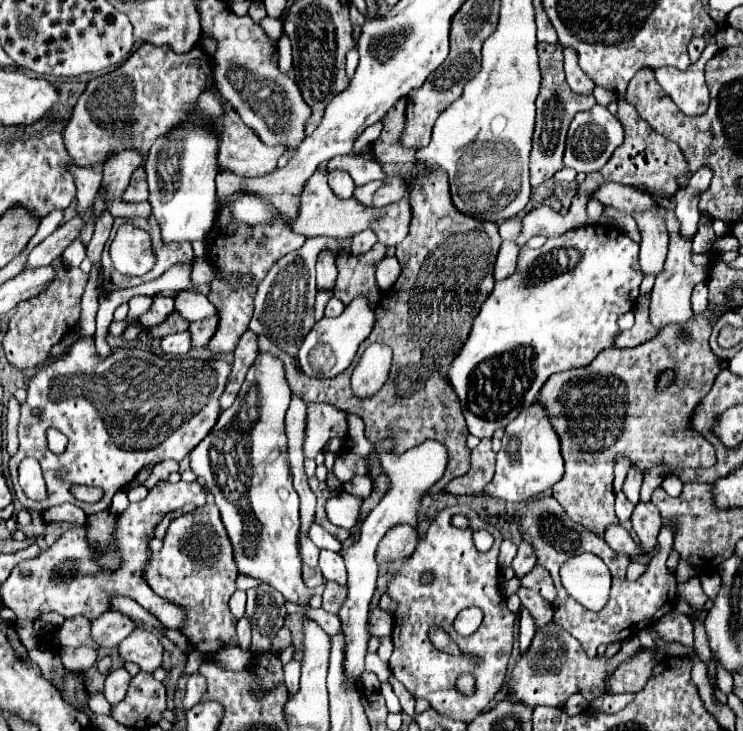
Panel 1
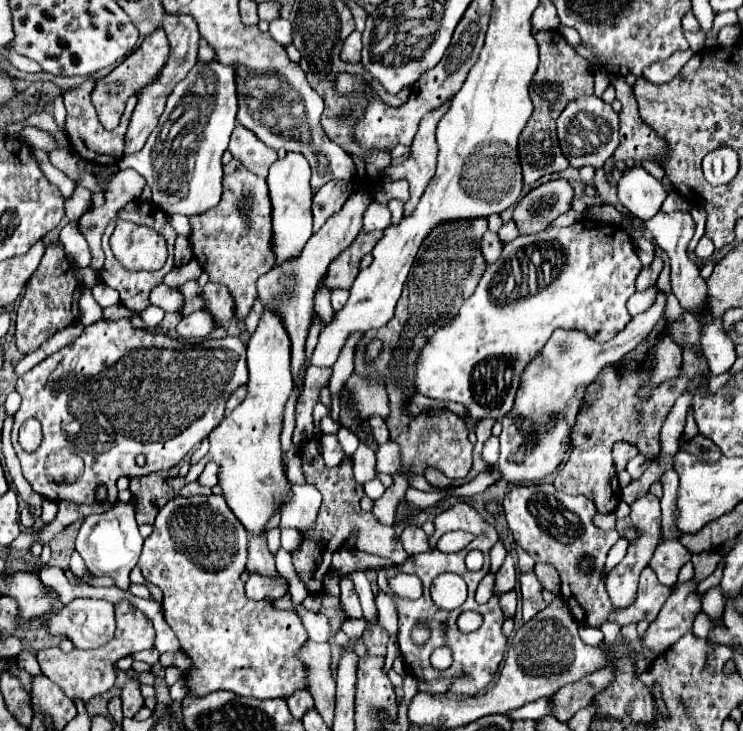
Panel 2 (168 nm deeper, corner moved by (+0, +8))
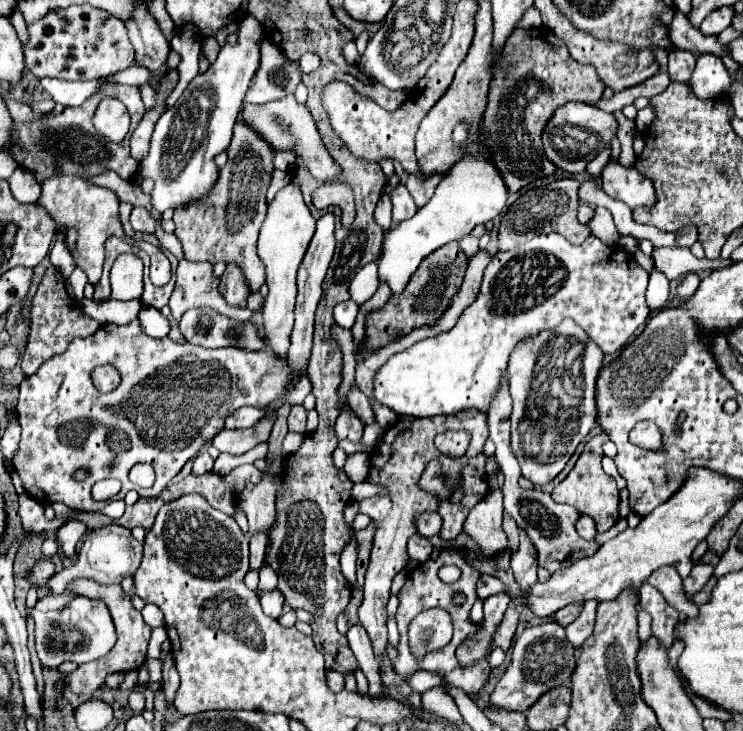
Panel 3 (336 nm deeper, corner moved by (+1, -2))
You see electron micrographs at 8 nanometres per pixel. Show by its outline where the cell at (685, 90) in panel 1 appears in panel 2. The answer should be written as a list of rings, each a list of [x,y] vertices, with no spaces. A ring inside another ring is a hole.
[[[685,49],[685,51],[677,51],[673,53],[673,57],[665,59],[665,61],[659,61],[657,65],[649,65],[645,67],[645,73],[643,77],[651,83],[669,83],[673,81],[673,77],[677,77],[677,73],[683,69],[683,65],[693,57],[695,53],[691,49]]]

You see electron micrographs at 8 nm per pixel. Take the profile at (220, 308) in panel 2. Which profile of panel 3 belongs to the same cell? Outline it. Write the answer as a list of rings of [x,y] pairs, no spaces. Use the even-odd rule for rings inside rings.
[[[232,263],[226,265],[226,271],[220,281],[220,293],[224,295],[224,299],[230,305],[246,307],[246,297],[250,291],[248,291],[248,283],[246,283],[240,267],[232,267]]]

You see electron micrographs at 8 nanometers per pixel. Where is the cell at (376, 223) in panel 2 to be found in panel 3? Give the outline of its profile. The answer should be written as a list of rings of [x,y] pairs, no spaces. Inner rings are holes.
[[[384,193],[376,205],[376,223],[388,231],[390,229],[390,215],[392,215],[392,201],[390,197]]]

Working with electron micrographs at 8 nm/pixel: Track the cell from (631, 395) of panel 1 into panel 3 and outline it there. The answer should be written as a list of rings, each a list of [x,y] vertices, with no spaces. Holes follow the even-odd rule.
[[[602,433],[594,439],[590,439],[584,447],[584,453],[580,455],[580,459],[576,461],[574,469],[568,473],[568,477],[558,483],[552,491],[552,499],[556,503],[568,503],[568,505],[574,505],[580,513],[584,515],[590,515],[596,523],[596,531],[598,533],[604,533],[608,531],[616,521],[618,521],[618,489],[616,489],[616,483],[612,477],[608,477],[604,471],[602,471],[602,443],[608,441],[608,435]]]

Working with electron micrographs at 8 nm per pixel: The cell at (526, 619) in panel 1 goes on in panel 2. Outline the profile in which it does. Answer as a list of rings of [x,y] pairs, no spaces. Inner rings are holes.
[[[535,573],[529,575],[519,575],[521,583],[521,605],[523,605],[523,621],[527,623],[533,615],[537,615],[541,609],[545,609],[545,601],[541,597],[541,583],[537,581]]]

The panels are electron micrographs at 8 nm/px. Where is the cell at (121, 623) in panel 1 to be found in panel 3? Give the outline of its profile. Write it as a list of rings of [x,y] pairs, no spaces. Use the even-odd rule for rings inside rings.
[[[76,595],[62,611],[31,610],[36,623],[36,653],[42,667],[60,667],[66,661],[88,663],[104,657],[116,643],[116,629],[108,607],[100,599]]]

